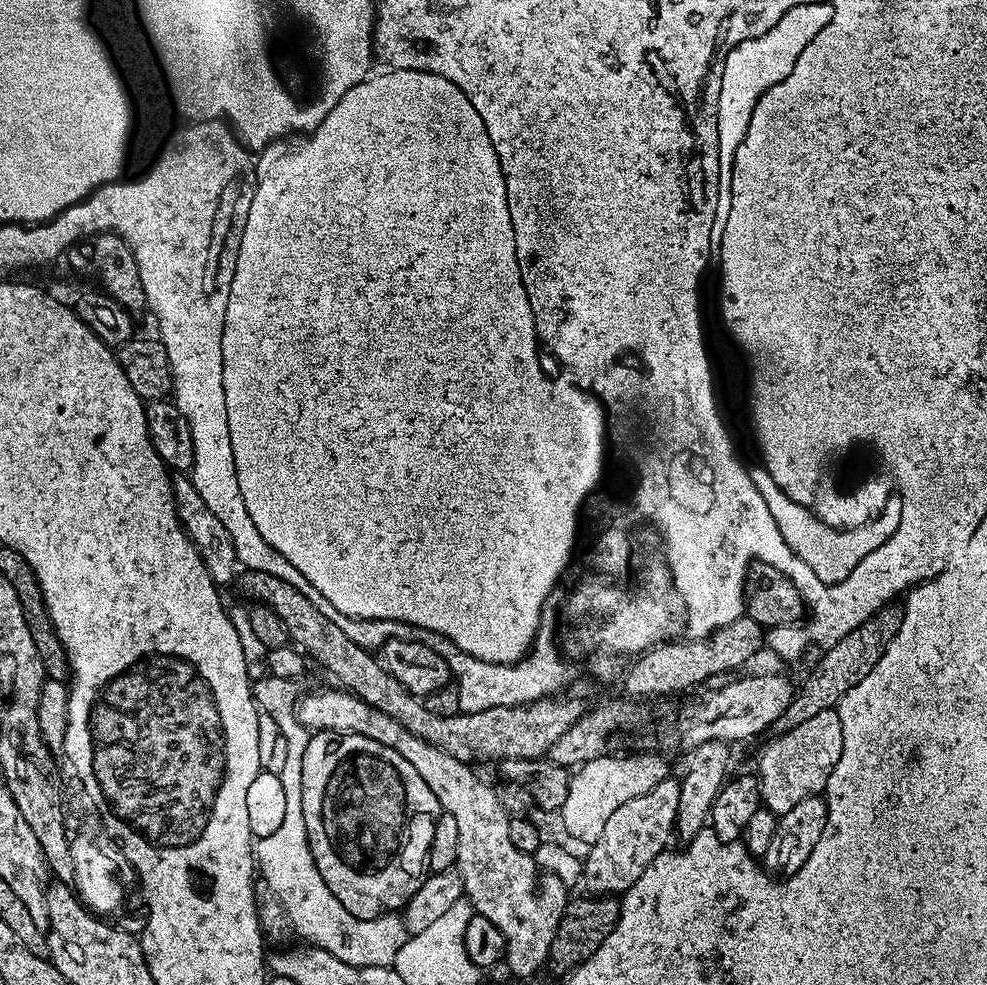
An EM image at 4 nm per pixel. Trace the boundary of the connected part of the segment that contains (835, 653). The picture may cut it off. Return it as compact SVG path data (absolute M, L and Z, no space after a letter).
M900 606L880 608L873 616L866 618L858 630L850 630L846 638L839 640L834 646L823 649L819 654L820 661L808 672L804 685L795 689L790 706L772 724L771 731L779 734L786 730L794 730L806 718L813 714L822 714L822 710L836 708L848 693L855 692L859 684L864 683L866 677L871 676L875 668L879 668L882 654L888 651L889 644L895 641L898 630L902 626L904 609Z

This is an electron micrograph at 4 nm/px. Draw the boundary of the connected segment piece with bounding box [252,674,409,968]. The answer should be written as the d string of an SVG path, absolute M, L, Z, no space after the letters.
M267 675L252 685L252 697L255 698L259 711L276 723L280 736L284 739L284 765L278 768L282 790L286 794L286 815L274 834L259 837L254 844L254 863L259 875L264 875L267 891L279 898L289 925L300 936L305 936L309 945L334 954L350 966L365 968L390 968L395 965L398 950L408 940L409 934L404 925L403 915L389 914L375 916L369 920L358 918L334 898L330 886L322 882L310 842L306 834L306 818L302 818L302 758L306 754L309 729L298 719L298 691L295 679L284 679Z

